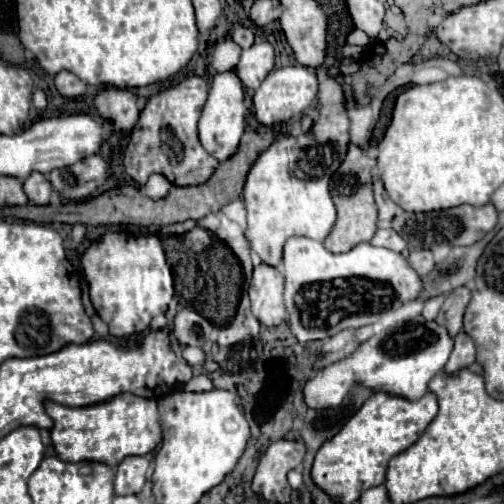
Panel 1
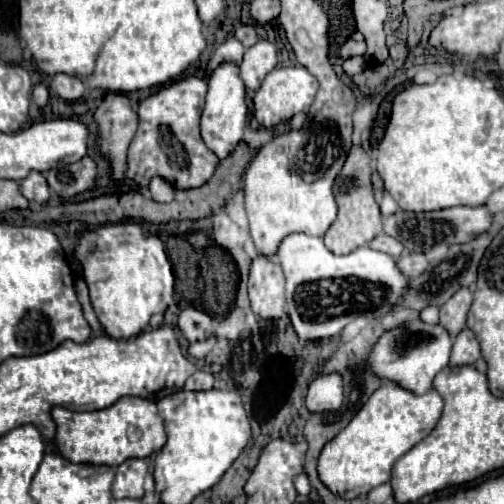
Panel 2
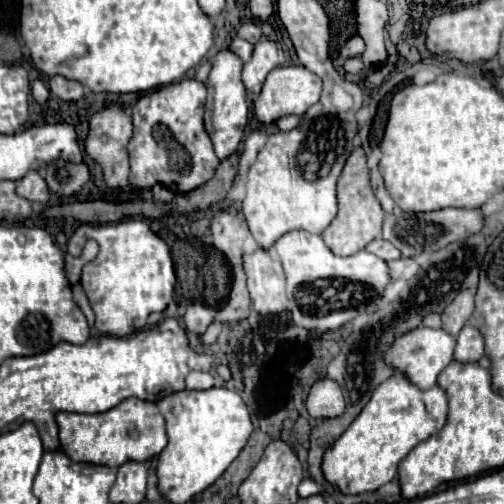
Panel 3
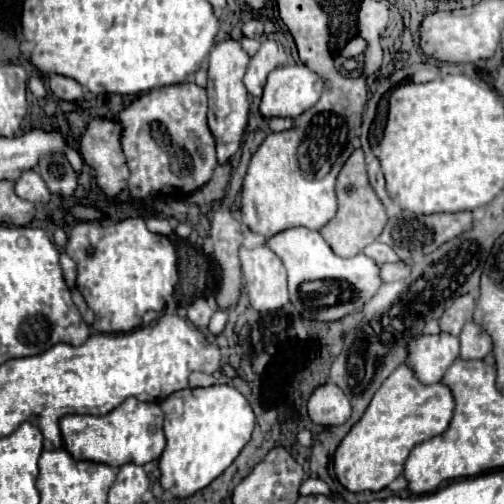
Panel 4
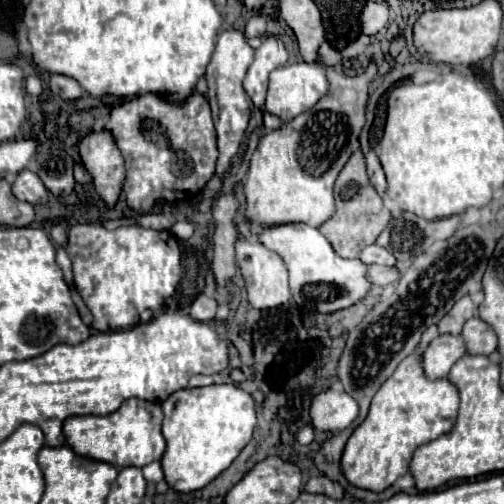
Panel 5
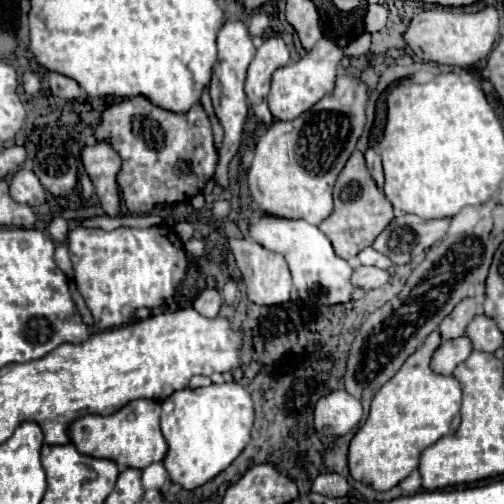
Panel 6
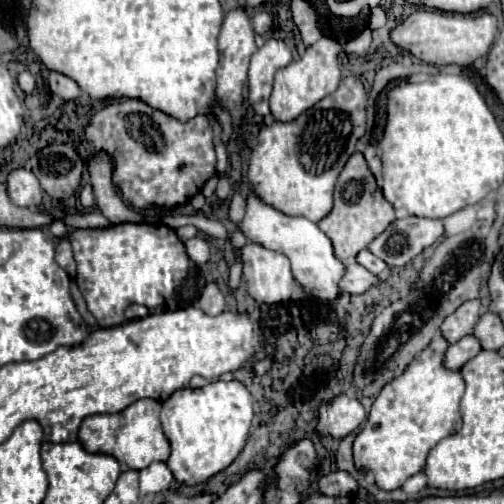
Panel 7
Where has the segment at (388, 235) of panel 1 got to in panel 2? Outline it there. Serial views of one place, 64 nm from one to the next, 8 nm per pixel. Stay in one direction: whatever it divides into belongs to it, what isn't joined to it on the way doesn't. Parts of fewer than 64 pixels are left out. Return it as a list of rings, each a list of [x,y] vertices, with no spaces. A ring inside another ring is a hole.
[[[378,234],[368,246],[378,250],[378,252],[384,252],[384,254],[388,254],[392,258],[398,258],[402,254],[402,250],[404,250],[404,248],[400,248],[398,240],[392,240],[390,236],[384,236],[384,234]]]

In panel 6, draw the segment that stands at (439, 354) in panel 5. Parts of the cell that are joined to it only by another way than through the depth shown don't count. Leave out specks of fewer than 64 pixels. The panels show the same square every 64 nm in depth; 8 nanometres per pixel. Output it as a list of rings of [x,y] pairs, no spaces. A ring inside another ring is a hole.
[[[460,336],[456,340],[444,340],[440,352],[432,356],[432,368],[440,374],[452,374],[458,364],[462,364],[474,352],[472,340],[468,336]]]

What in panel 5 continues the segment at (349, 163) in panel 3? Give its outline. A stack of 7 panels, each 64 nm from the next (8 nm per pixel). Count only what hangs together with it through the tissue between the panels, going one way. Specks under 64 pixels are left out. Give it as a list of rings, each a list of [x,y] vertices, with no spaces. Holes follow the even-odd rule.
[[[356,150],[346,162],[346,166],[342,168],[334,186],[334,198],[336,198],[336,214],[320,226],[320,232],[328,238],[328,242],[332,244],[338,256],[358,258],[358,254],[366,246],[376,242],[376,238],[380,236],[380,232],[386,228],[386,224],[392,218],[390,210],[384,206],[384,200],[378,196],[376,188],[368,180],[366,162],[360,150]]]

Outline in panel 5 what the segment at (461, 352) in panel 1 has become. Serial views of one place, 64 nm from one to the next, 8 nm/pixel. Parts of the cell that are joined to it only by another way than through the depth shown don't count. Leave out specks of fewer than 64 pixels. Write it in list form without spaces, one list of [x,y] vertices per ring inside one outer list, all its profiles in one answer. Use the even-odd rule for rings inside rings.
[[[472,318],[462,330],[464,342],[468,344],[468,354],[492,354],[498,348],[498,336],[490,324],[480,318]]]

